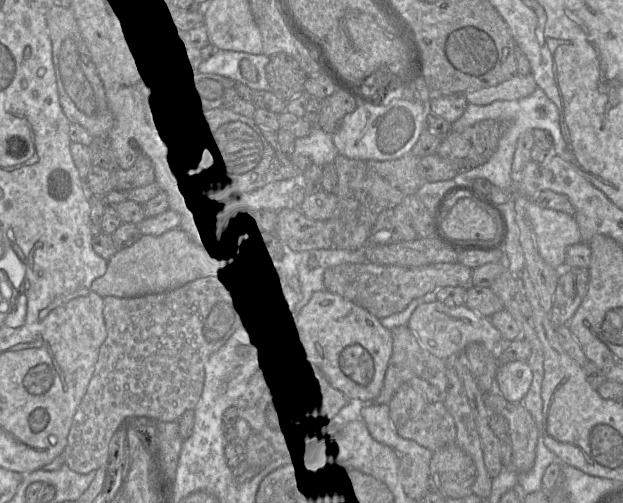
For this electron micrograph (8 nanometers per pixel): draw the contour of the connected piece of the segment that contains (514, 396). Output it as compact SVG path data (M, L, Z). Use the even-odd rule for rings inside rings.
M526 361L509 362L498 367L496 390L506 401L522 403L532 379L532 370Z

